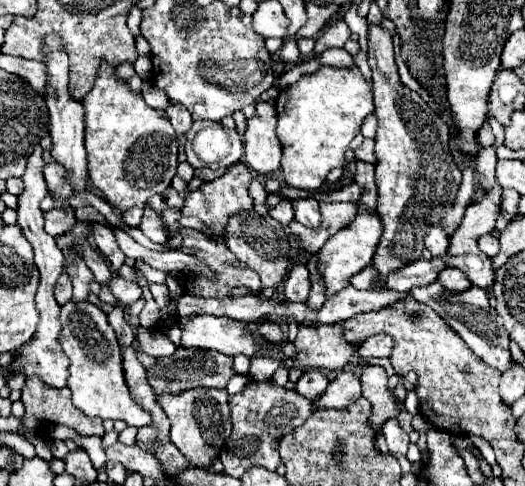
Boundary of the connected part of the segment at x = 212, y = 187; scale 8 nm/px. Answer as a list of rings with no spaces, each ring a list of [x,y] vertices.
[[[234,164],[224,176],[202,184],[198,190],[190,192],[184,200],[184,208],[182,208],[182,216],[194,216],[198,218],[206,228],[202,230],[208,238],[220,238],[226,232],[226,222],[230,220],[232,214],[240,212],[240,210],[252,210],[254,202],[252,196],[248,192],[248,184],[252,180],[252,172],[244,166],[244,164]]]

